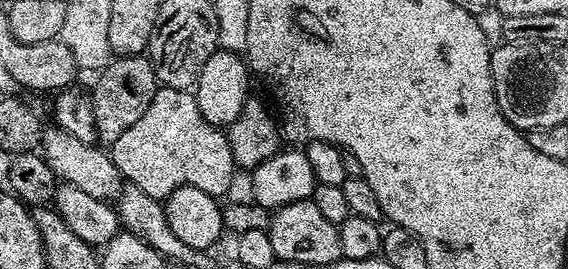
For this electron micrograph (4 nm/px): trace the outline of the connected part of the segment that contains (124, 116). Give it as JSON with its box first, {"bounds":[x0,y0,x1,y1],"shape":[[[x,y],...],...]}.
{"bounds":[89,54,161,146],"shape":[[[143,54],[138,56],[115,56],[111,63],[96,76],[99,77],[95,80],[95,89],[90,89],[89,92],[91,105],[93,106],[95,135],[100,145],[110,146],[117,142],[117,138],[121,138],[121,134],[125,134],[125,130],[129,126],[133,126],[133,122],[137,122],[137,118],[141,118],[141,114],[145,114],[149,102],[153,102],[153,94],[161,85],[155,77],[150,59]]]}

